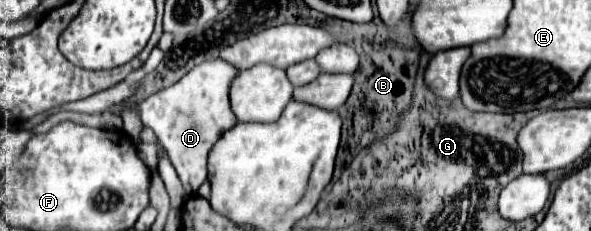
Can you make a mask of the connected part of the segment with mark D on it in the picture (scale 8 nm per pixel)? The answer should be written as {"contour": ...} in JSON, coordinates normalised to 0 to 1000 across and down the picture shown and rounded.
{"contour":[[[377,260],[343,268],[299,364],[252,416],[228,468],[242,545],[255,554],[283,649],[283,675],[316,840],[330,840],[333,814],[350,779],[350,667],[357,632],[401,537],[387,450],[387,364],[401,312],[404,303]]]}

